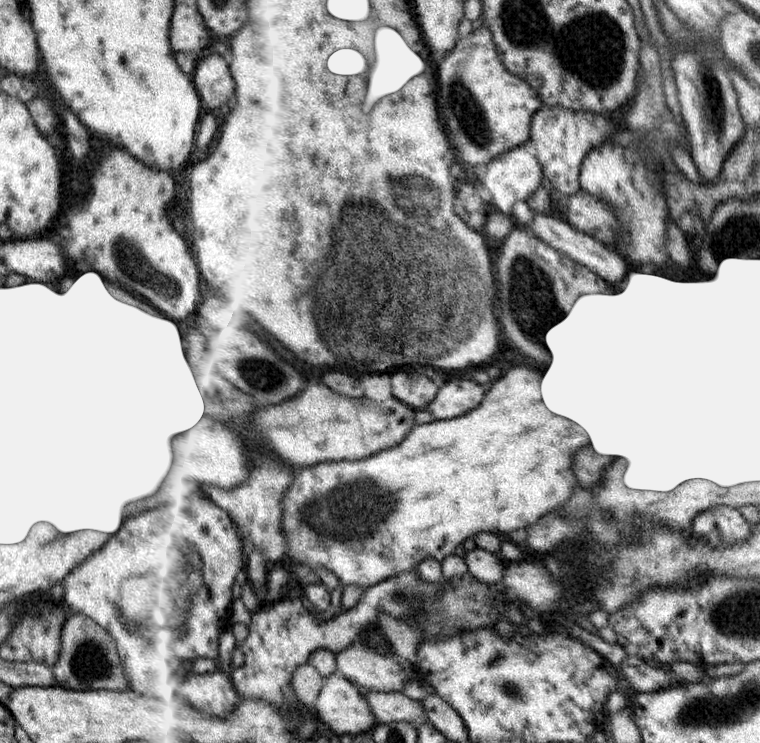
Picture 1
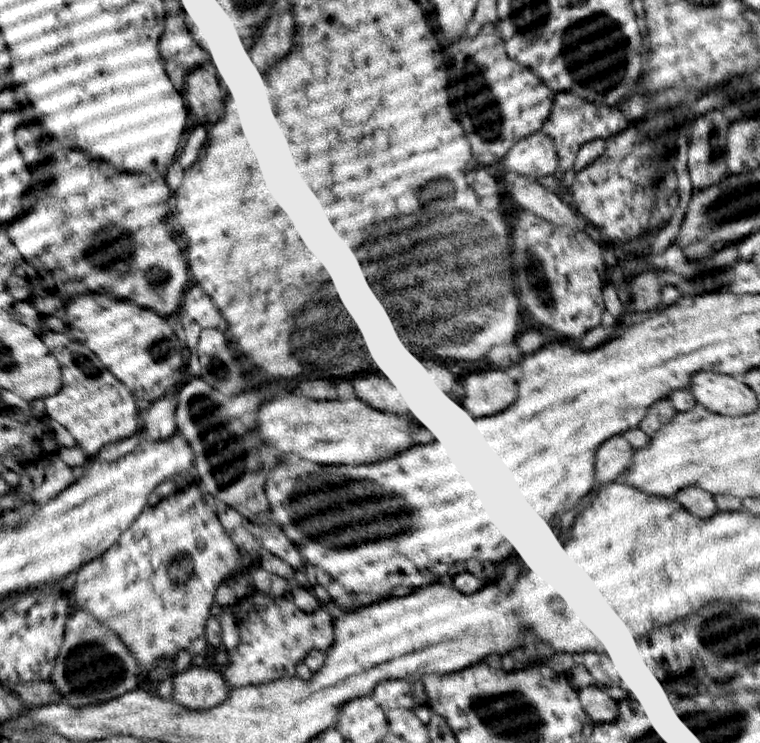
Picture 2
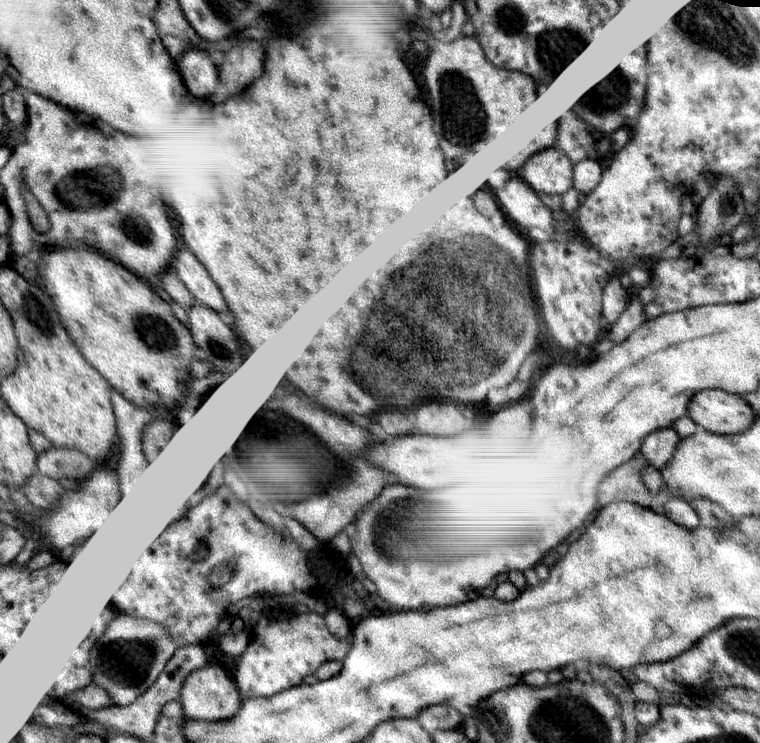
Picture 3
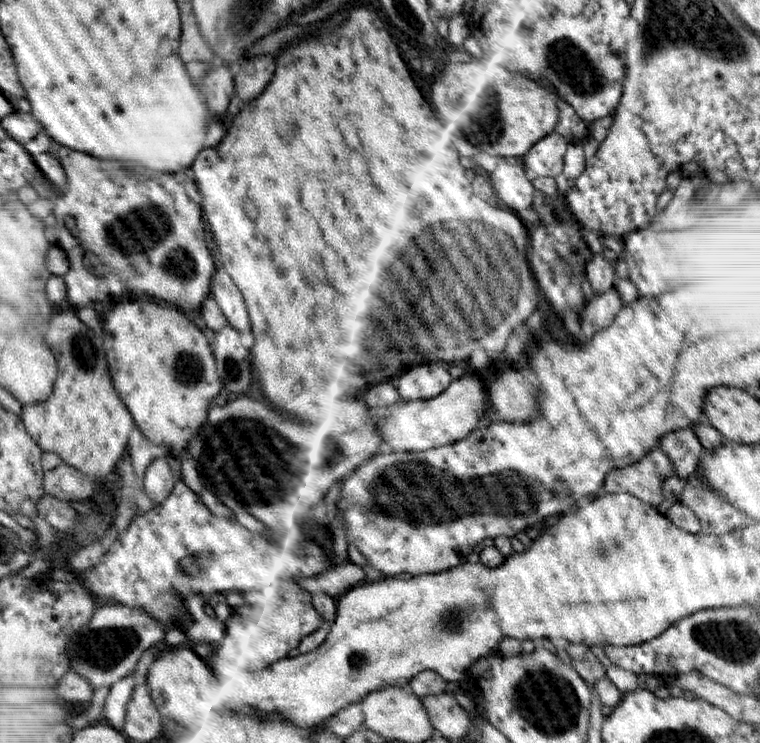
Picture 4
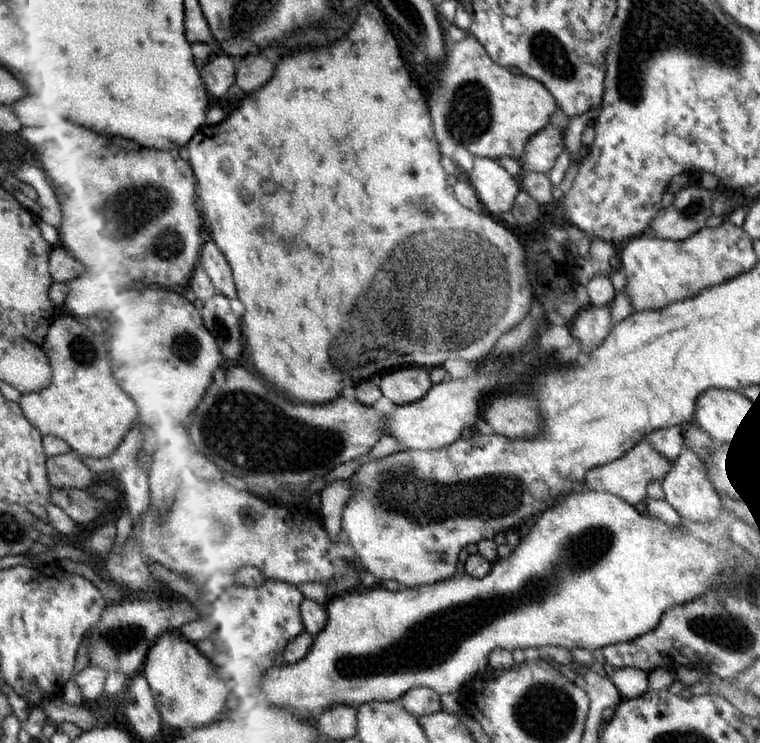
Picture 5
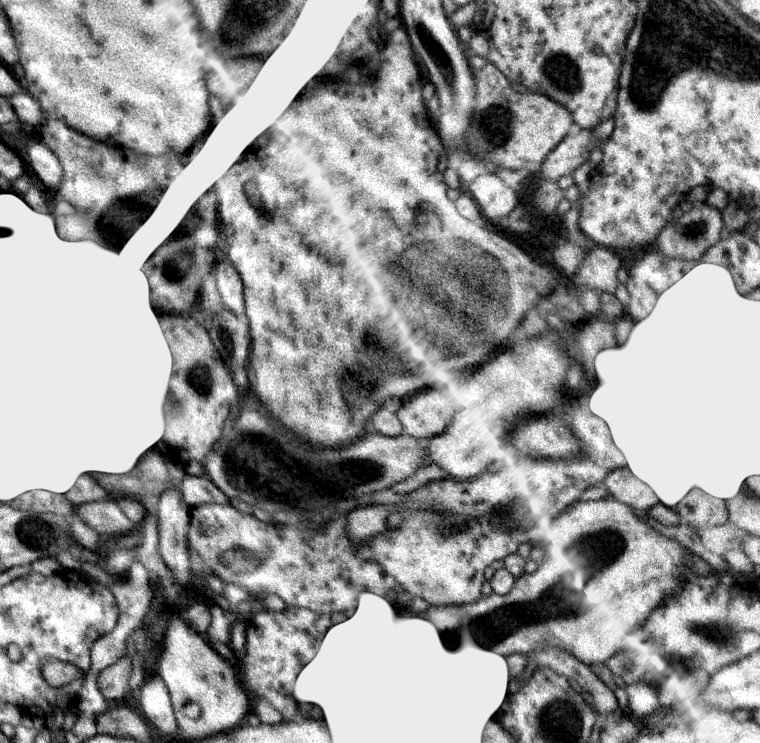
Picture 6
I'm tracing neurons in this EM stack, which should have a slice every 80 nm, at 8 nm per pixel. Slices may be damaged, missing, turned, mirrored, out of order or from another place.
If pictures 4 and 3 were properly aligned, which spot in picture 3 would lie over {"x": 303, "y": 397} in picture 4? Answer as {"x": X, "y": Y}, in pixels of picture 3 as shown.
{"x": 328, "y": 394}

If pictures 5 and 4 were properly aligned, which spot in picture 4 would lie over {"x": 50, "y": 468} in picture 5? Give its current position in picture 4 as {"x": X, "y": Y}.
{"x": 45, "y": 485}

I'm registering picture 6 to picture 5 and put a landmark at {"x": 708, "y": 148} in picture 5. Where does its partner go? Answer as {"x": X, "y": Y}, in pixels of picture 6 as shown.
{"x": 725, "y": 156}

